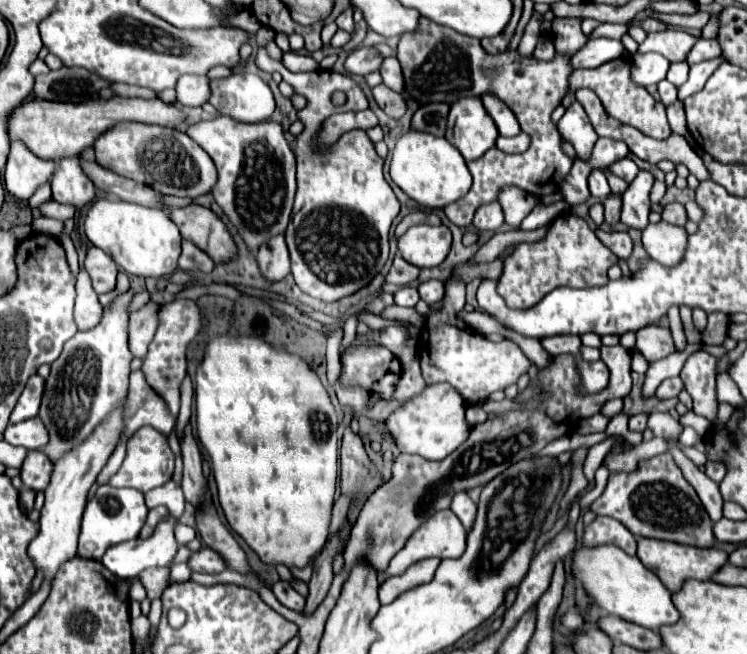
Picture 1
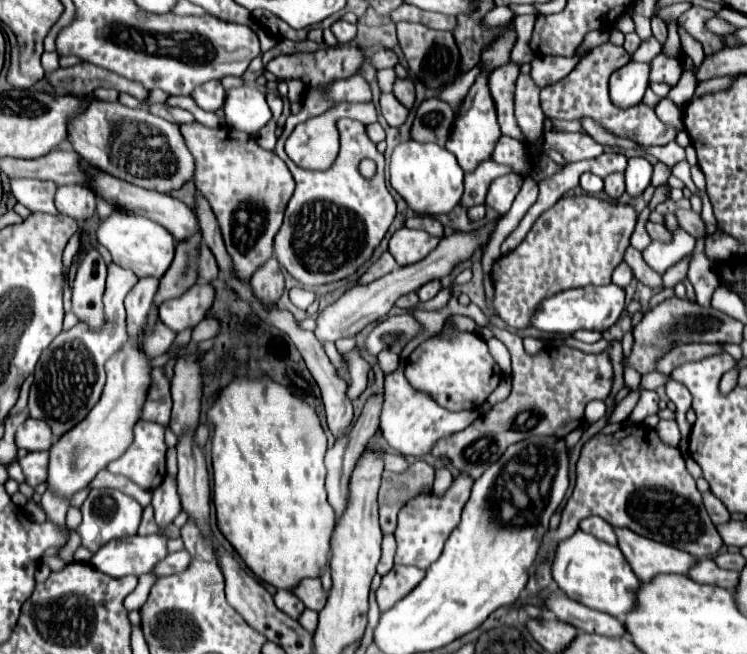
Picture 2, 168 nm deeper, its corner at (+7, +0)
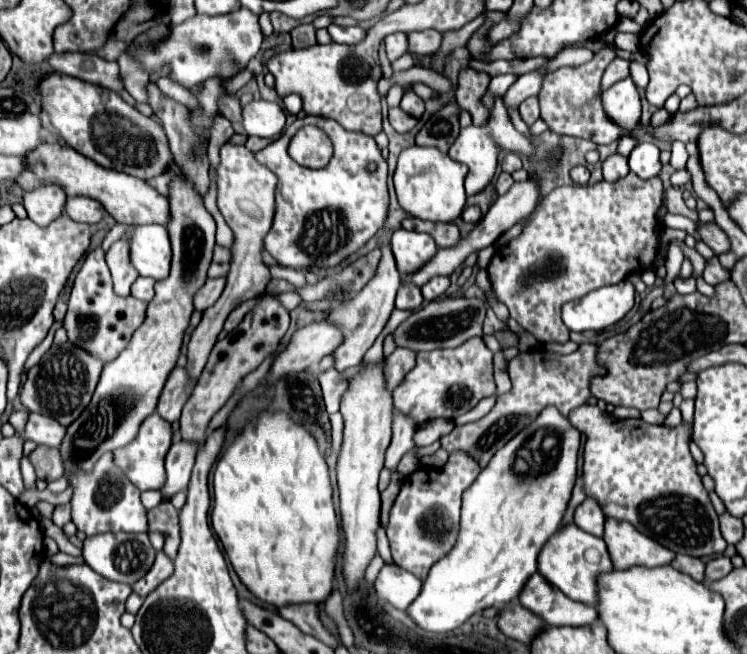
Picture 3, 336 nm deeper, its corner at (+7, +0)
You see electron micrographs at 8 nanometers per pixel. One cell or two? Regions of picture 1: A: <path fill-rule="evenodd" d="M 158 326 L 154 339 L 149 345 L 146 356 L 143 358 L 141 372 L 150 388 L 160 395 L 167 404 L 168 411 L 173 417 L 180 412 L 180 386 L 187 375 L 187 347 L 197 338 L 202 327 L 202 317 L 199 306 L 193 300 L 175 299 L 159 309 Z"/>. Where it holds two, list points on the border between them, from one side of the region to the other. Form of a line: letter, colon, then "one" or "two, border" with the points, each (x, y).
A: one

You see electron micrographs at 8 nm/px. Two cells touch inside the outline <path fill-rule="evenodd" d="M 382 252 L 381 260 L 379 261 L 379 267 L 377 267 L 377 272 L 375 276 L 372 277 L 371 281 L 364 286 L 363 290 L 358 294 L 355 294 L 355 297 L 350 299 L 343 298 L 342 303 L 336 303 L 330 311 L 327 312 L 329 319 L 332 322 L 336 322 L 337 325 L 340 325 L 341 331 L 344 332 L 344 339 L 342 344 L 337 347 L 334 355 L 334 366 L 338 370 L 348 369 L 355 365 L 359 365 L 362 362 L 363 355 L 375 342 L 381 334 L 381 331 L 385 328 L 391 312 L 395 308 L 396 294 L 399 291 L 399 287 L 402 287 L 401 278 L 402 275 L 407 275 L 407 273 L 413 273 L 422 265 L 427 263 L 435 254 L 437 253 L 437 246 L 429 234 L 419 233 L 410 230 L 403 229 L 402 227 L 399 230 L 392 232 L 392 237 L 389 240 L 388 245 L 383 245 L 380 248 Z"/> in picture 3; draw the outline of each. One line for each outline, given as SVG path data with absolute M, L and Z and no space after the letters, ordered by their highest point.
M403 229L392 232L389 240L395 263L402 275L413 273L437 253L437 246L429 234Z
M383 245L380 250L382 257L377 272L371 281L364 286L361 292L355 294L355 297L343 298L342 303L336 303L327 312L329 319L340 325L341 331L344 332L343 342L333 354L335 358L334 366L338 370L361 364L363 355L373 346L373 342L377 340L379 334L385 328L385 324L387 324L387 320L389 320L389 316L395 308L396 294L399 287L403 286L401 284L402 274L399 273L390 245Z

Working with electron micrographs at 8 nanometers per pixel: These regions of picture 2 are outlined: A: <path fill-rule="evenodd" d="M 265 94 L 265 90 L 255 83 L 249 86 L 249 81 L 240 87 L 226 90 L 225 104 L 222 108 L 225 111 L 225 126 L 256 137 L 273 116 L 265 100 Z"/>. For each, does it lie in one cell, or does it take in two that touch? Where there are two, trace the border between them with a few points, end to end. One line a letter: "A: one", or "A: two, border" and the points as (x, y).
A: one

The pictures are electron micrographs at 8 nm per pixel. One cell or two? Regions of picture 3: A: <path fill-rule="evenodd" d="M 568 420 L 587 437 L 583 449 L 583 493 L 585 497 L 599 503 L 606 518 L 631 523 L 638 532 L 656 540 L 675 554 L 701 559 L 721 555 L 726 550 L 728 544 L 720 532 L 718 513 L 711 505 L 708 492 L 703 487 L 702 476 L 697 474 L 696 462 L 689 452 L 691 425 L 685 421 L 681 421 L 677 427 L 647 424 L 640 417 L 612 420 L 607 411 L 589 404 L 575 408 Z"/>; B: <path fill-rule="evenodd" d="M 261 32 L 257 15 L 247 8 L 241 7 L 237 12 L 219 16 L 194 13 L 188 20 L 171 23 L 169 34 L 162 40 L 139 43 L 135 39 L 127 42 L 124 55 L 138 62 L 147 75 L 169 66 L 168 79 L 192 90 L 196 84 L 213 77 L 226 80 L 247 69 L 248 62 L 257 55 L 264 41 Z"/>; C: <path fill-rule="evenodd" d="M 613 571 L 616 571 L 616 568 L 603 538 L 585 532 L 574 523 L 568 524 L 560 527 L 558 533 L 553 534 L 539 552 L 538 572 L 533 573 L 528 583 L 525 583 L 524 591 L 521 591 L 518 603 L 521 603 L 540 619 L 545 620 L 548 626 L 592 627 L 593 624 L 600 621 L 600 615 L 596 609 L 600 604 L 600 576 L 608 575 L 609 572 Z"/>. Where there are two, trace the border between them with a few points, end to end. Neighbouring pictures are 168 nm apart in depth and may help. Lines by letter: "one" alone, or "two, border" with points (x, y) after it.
A: one
B: one
C: two, border (538, 572), (568, 597), (595, 607)

